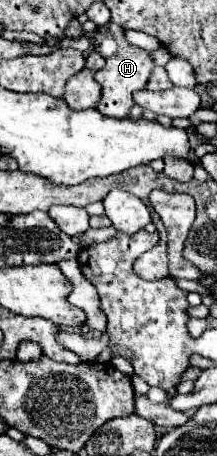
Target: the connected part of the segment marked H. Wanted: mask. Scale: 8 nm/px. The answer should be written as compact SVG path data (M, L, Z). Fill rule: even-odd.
M106 23L104 27L98 27L98 29L96 29L96 39L98 39L98 51L100 51L100 53L104 55L104 59L106 59L106 65L94 75L94 79L96 79L96 81L100 83L100 87L102 87L102 97L100 97L98 105L96 105L96 109L98 109L102 115L106 115L106 117L126 119L126 117L130 115L132 105L134 105L132 93L146 87L148 77L150 77L150 71L154 69L152 57L150 57L148 51L130 45L130 43L124 39L124 29L118 27L116 23ZM102 43L106 43L104 47L114 45L114 49L110 51L110 55L106 55L108 51L102 49Z

